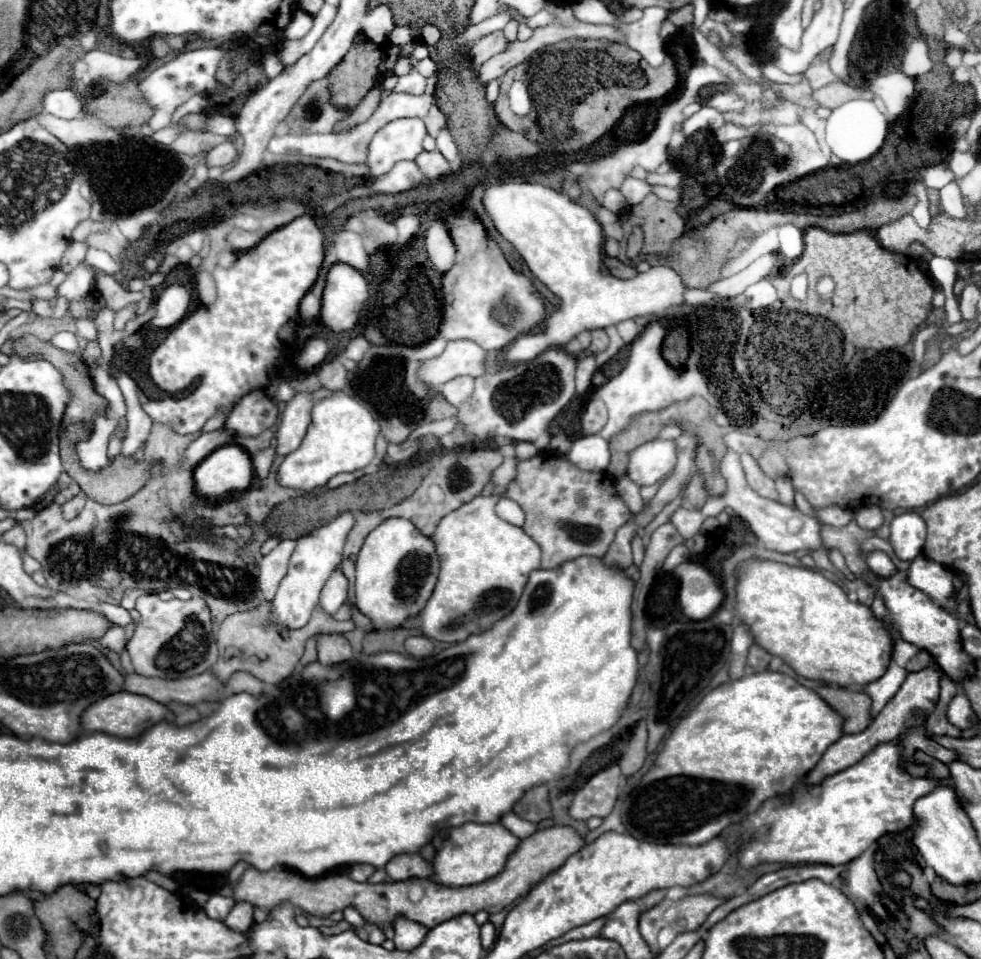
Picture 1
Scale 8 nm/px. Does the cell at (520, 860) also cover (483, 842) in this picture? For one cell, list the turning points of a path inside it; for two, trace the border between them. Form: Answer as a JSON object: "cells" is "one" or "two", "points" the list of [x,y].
{"cells":"two","points":[[493,878],[506,867],[506,860],[509,860],[509,857],[514,853],[518,844],[521,844],[522,840]]}

